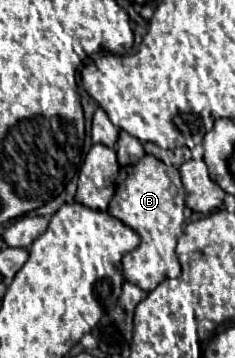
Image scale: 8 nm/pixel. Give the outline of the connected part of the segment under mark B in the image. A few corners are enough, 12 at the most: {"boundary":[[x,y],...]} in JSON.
{"boundary":[[154,155],[122,167],[108,213],[140,235],[126,281],[180,275],[178,169]]}

